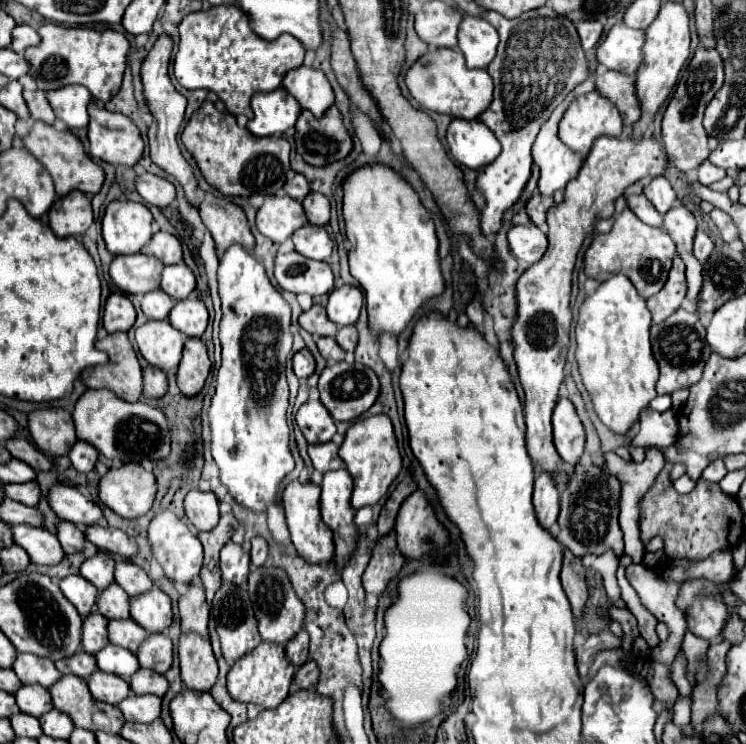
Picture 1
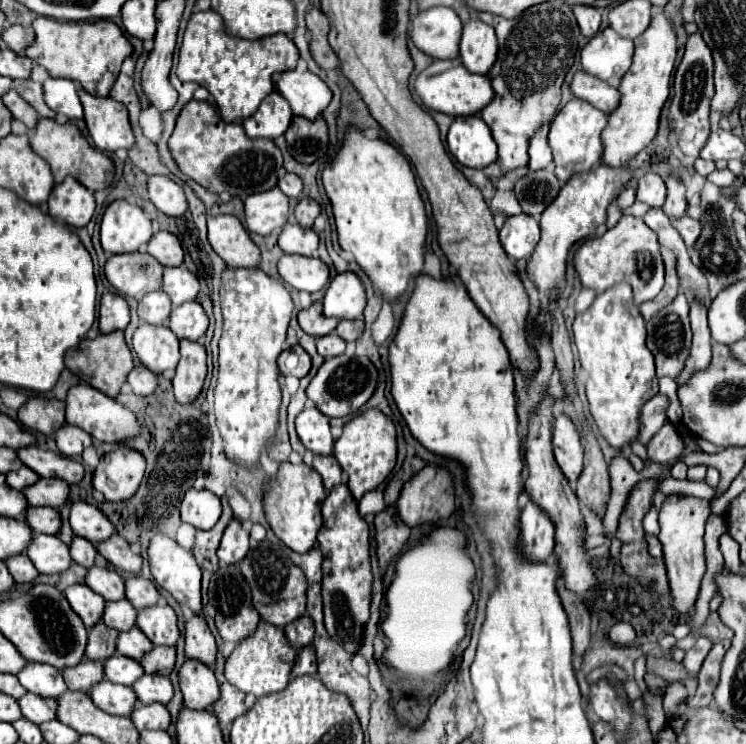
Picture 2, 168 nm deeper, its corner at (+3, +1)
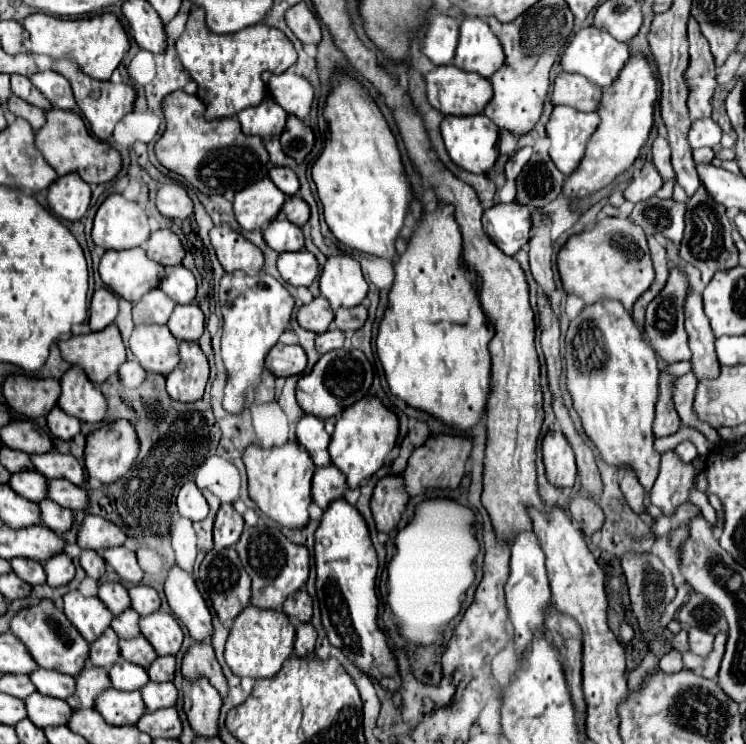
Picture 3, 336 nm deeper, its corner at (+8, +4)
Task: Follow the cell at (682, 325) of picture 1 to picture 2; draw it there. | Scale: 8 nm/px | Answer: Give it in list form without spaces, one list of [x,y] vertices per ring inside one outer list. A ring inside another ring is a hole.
[[[683,292],[677,294],[673,304],[661,308],[649,322],[647,322],[647,348],[655,356],[657,376],[671,376],[675,378],[689,356],[691,348],[691,326],[689,326],[689,302]]]

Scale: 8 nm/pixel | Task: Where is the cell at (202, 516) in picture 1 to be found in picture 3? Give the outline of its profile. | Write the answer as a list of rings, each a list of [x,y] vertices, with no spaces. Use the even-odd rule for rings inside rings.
[[[188,481],[182,485],[182,489],[178,493],[178,511],[182,517],[188,517],[190,521],[206,519],[210,507],[194,481]]]

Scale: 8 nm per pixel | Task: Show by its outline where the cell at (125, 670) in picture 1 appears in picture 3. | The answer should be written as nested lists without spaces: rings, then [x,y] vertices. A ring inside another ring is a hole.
[[[118,659],[112,669],[110,669],[110,681],[112,687],[120,689],[120,691],[136,691],[140,689],[144,683],[148,683],[148,673],[144,667],[128,663],[124,659]]]

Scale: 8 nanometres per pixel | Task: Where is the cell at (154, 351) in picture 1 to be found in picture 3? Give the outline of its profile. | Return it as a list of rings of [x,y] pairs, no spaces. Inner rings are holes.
[[[136,325],[130,351],[148,373],[168,375],[178,363],[178,341],[166,325]]]

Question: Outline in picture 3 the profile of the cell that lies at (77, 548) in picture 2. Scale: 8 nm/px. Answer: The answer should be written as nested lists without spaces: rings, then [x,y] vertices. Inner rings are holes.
[[[82,549],[82,551],[80,551],[80,565],[82,565],[82,569],[86,571],[86,575],[92,577],[92,579],[96,579],[96,581],[98,581],[98,579],[104,575],[104,571],[106,571],[104,559],[102,559],[96,551],[90,551],[90,549]]]

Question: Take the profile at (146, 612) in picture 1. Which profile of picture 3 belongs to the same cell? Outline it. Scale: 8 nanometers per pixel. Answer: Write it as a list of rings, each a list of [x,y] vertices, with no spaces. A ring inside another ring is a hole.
[[[164,611],[140,617],[140,633],[150,641],[158,655],[176,655],[184,637],[178,621]]]

